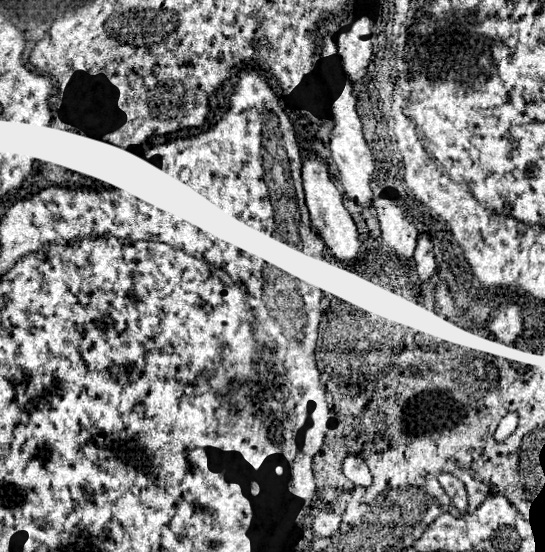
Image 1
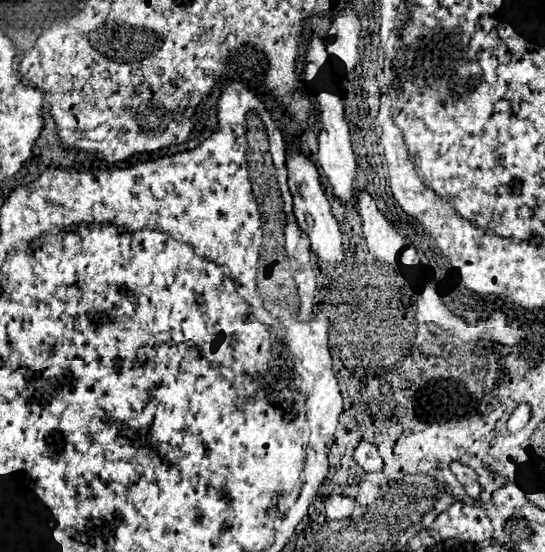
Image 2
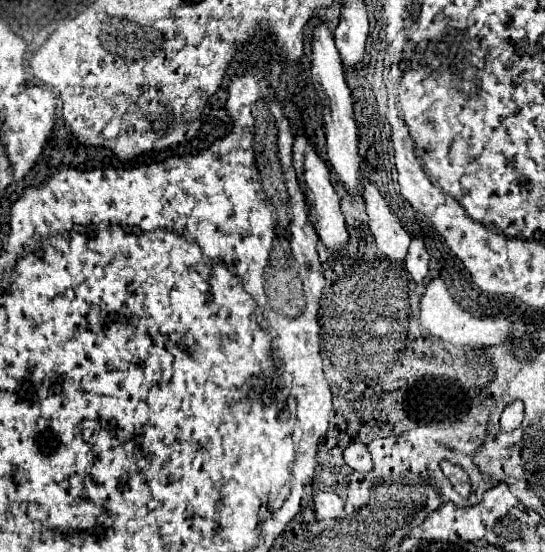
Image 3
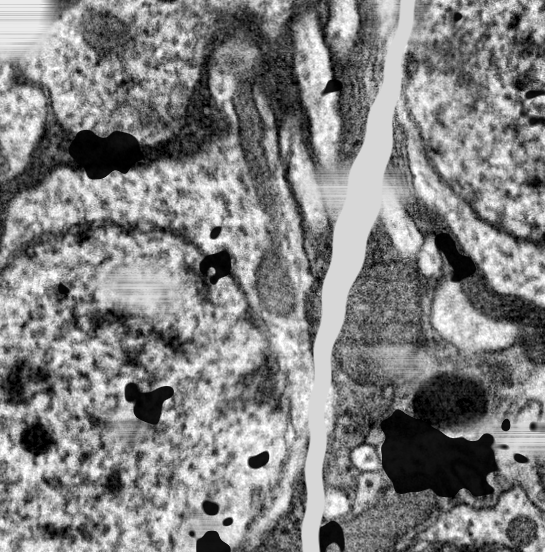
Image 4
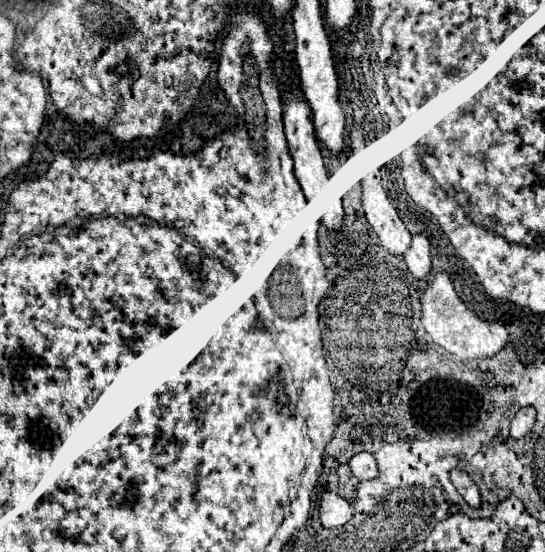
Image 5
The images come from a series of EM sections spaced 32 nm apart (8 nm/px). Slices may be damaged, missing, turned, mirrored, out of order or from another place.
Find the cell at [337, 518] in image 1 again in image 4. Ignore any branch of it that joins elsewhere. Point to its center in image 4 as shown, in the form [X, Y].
[334, 504]

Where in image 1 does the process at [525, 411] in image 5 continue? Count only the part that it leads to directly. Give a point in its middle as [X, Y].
[507, 427]

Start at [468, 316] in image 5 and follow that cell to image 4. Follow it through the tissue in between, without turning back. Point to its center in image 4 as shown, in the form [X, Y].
[454, 317]

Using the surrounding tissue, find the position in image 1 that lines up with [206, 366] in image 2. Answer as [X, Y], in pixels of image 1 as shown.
[195, 373]

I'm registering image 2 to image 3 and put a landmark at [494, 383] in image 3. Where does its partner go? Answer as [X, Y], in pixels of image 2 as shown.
[503, 383]

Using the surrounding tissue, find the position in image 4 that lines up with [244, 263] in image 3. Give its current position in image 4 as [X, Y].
[239, 262]

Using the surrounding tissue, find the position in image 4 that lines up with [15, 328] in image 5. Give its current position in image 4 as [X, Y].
[16, 341]

